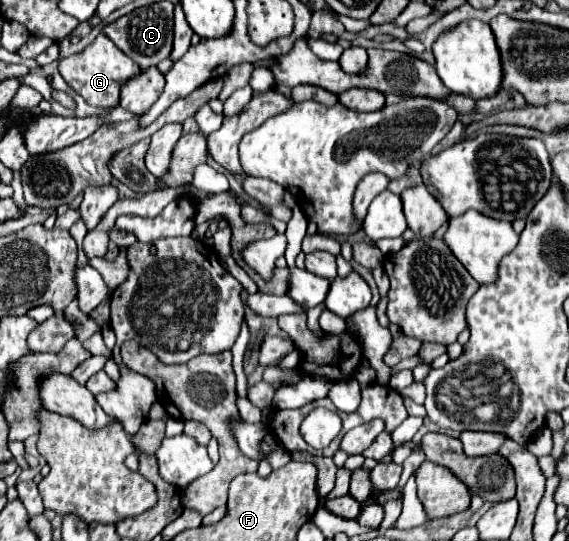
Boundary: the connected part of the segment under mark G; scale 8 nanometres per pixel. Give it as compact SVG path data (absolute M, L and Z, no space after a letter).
M96 37L94 49L84 49L72 57L64 57L58 63L60 75L64 81L84 97L86 103L100 107L100 109L112 109L118 105L120 99L120 87L126 83L128 77L136 75L140 69L134 65L130 57L126 57L108 37Z

